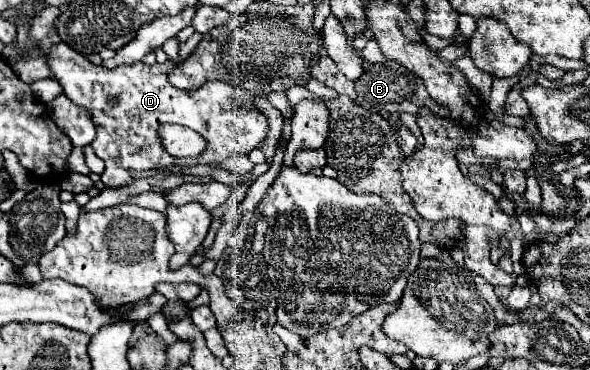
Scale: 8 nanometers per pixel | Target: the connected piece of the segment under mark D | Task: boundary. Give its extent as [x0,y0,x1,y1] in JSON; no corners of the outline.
[46,43,268,187]

